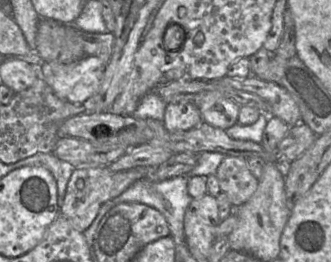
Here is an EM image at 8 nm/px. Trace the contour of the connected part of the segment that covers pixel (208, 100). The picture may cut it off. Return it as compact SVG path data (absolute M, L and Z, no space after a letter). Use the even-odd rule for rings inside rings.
M217 91L202 92L194 100L202 121L222 130L234 126L238 122L240 105L224 98Z

